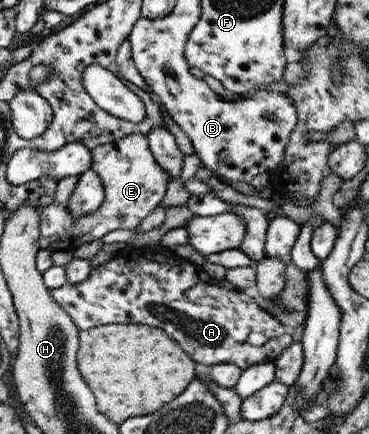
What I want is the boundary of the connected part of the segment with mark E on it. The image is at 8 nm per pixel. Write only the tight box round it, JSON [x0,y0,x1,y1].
[41,132,171,250]

